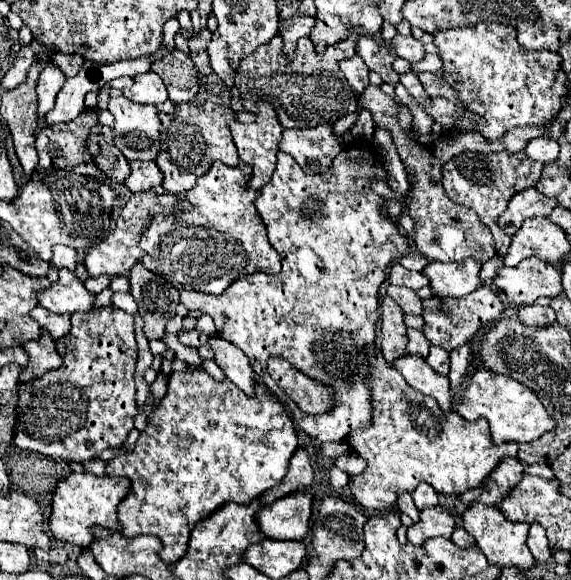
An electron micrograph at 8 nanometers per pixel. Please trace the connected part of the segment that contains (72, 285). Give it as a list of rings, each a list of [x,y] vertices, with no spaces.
[[[59,269],[59,279],[51,287],[37,293],[37,303],[57,315],[73,315],[77,311],[91,311],[95,295],[73,275],[73,271]]]

